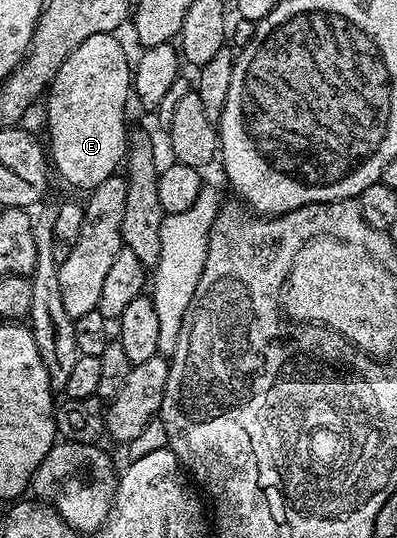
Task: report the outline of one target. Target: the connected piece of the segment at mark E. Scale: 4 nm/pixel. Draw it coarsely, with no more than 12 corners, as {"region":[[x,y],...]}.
{"region":[[81,41],[47,103],[49,159],[90,193],[127,157],[133,63]]}

